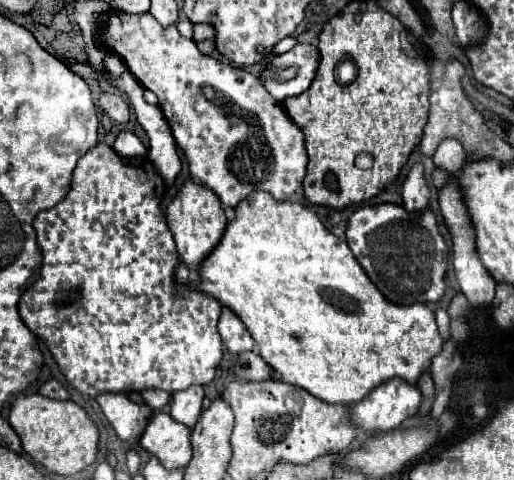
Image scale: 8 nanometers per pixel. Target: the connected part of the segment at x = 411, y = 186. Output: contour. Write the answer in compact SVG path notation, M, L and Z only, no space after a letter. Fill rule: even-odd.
M415 164L403 184L403 208L407 212L423 212L429 208L429 188L423 178L423 166Z

